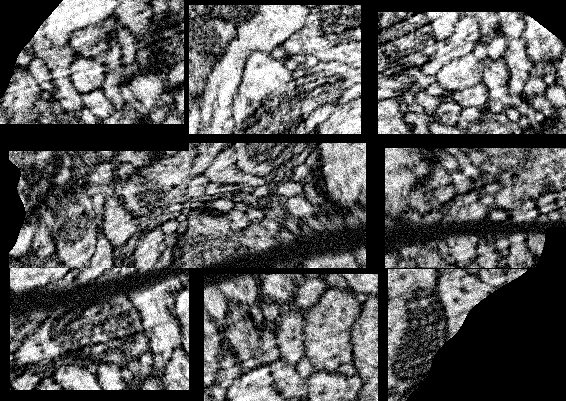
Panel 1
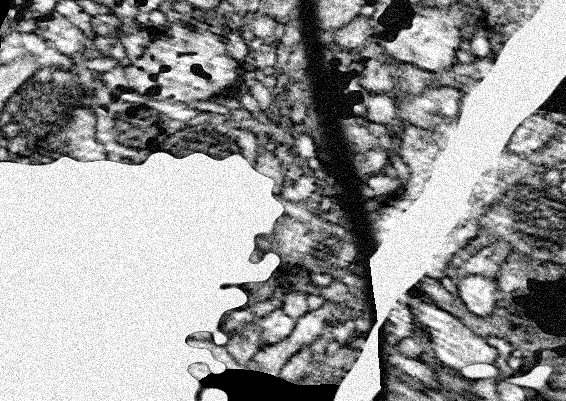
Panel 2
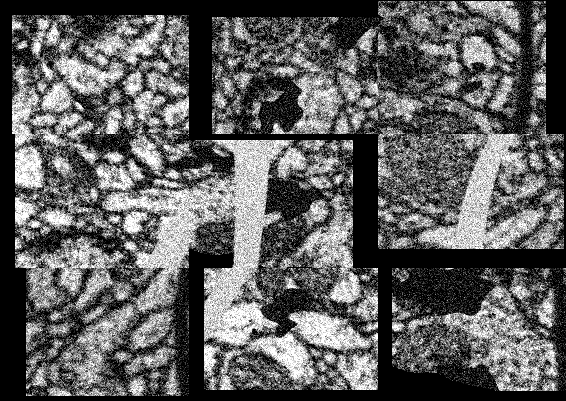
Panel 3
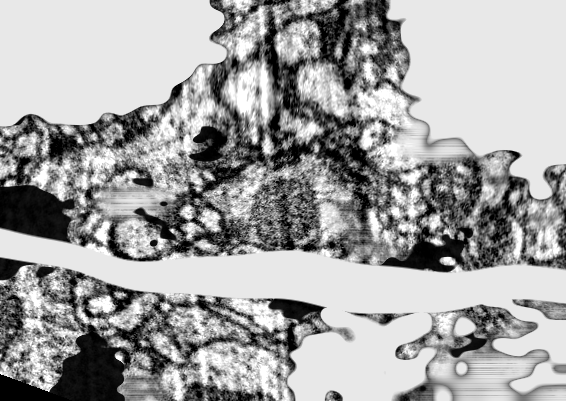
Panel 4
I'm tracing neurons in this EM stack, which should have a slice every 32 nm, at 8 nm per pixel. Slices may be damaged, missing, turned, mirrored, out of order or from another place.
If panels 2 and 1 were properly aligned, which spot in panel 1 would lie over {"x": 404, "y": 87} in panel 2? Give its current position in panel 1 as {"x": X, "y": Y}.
{"x": 227, "y": 351}

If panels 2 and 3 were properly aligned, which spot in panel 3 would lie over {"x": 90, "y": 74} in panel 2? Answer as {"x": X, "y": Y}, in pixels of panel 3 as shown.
{"x": 372, "y": 90}

